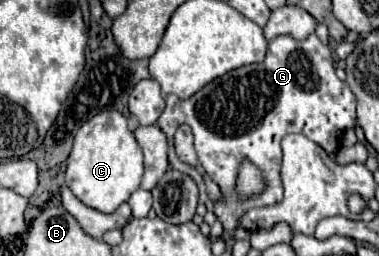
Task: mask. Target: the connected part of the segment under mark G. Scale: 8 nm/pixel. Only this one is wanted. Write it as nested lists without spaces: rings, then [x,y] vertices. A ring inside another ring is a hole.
[[[315,34],[307,40],[277,36],[269,42],[265,62],[231,70],[203,86],[187,100],[167,96],[167,106],[157,126],[167,134],[171,164],[175,164],[173,134],[181,124],[191,128],[199,162],[211,180],[219,184],[225,196],[225,202],[217,202],[213,212],[225,232],[233,232],[239,218],[249,208],[269,206],[281,200],[281,138],[285,134],[299,132],[325,148],[327,154],[335,154],[341,146],[345,130],[357,124],[355,94],[347,82],[337,78],[331,64],[331,50]],[[243,160],[253,162],[261,170],[265,180],[263,200],[251,200],[237,194],[237,170]]]

